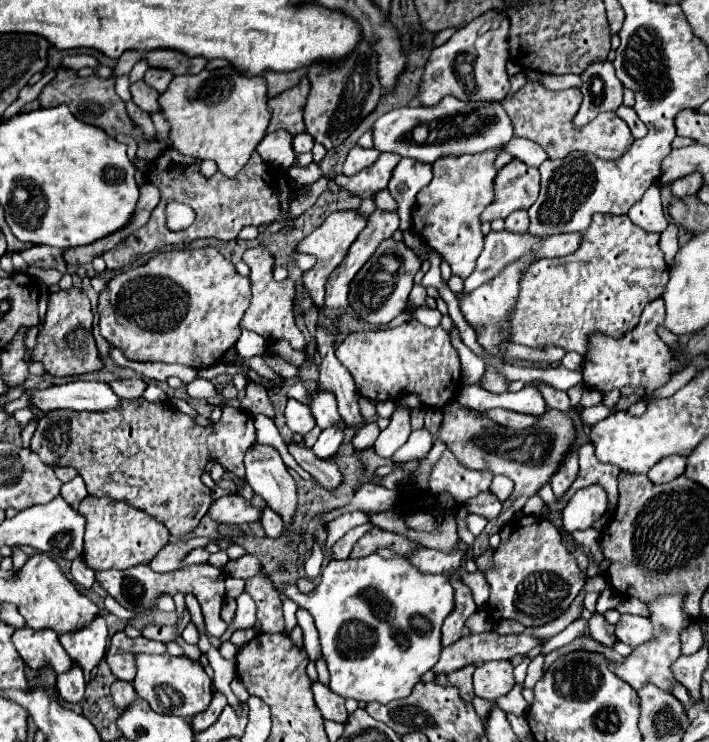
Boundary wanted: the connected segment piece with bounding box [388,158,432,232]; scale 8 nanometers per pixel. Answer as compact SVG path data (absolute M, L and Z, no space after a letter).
M402 158L392 172L388 190L398 202L399 229L403 232L410 228L410 212L416 204L416 194L428 186L432 180L432 166L418 162L414 158Z

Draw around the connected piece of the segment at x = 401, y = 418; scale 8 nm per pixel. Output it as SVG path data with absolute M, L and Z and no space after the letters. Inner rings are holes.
M400 408L392 414L390 424L386 430L380 432L376 444L374 444L374 452L380 458L390 458L400 446L406 444L408 436L410 436L410 412L406 408Z

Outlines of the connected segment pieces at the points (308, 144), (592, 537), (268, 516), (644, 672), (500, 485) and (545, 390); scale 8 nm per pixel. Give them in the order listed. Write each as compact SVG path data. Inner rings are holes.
M302 132L302 134L298 134L298 136L294 136L294 138L292 138L292 148L294 148L294 152L296 152L296 154L310 152L310 150L312 150L312 146L314 146L314 140L312 140L312 136L310 136L310 134L306 134L306 132Z
M594 528L578 530L578 532L572 534L572 538L574 538L578 544L586 546L586 548L596 556L596 560L602 560L600 552L598 552L598 540L600 540L600 532L598 532L598 530L594 530Z
M272 508L264 510L262 526L264 526L268 538L280 538L280 534L282 534L282 518L278 518L278 514Z
M672 594L672 596L658 598L654 604L648 604L648 608L652 612L650 620L652 620L652 626L654 626L656 640L652 640L650 644L638 646L634 650L634 654L624 660L622 666L614 668L614 674L620 680L624 680L626 684L630 684L634 690L638 690L646 682L656 684L662 690L668 690L670 684L674 684L674 676L670 676L670 664L680 656L680 640L678 640L678 636L680 636L680 630L692 622L682 612L682 600L684 600L682 594Z
M494 476L492 486L490 486L490 492L494 492L494 494L496 494L496 498L498 498L500 502L506 502L506 500L510 498L512 490L514 490L514 484L512 484L512 480L510 480L510 478Z
M534 382L534 386L542 392L546 404L548 404L550 408L558 408L558 410L566 410L566 408L570 408L570 398L568 398L566 392L554 390L552 386L548 386L548 384L544 384L544 382Z

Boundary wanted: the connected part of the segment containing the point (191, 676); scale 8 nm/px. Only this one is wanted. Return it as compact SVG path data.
M138 654L136 656L138 674L134 678L134 688L142 700L150 704L150 708L158 714L172 714L180 718L194 718L196 714L204 712L212 700L212 680L200 666L190 658L172 658L170 654L152 656L152 654Z

